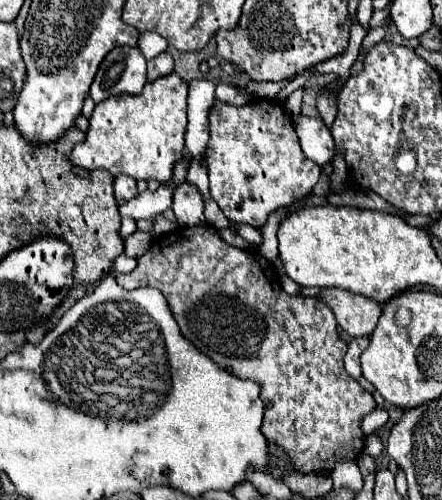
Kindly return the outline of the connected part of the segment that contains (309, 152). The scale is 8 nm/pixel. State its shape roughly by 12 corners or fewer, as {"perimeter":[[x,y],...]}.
{"perimeter":[[323,120],[293,122],[303,154],[319,166],[335,158],[335,142]]}

